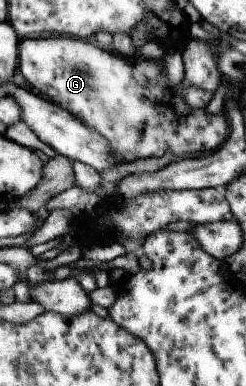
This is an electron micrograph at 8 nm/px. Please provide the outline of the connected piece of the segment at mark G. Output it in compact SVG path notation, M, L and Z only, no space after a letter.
M47 37L47 65L45 38L22 40L19 68L33 91L95 129L113 149L113 161L117 164L140 157L161 157L165 151L179 159L187 153L211 153L228 136L228 123L221 112L193 111L181 99L185 87L214 91L224 80L219 67L215 67L213 51L215 41L205 43L186 38L182 52L183 79L174 86L167 84L165 71L153 59L103 51L69 37Z

